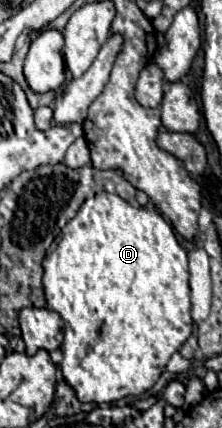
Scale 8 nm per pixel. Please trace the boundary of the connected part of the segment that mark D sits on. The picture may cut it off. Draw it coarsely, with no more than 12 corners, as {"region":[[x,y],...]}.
{"region":[[79,207],[45,255],[83,403],[139,397],[191,335],[153,207]]}

